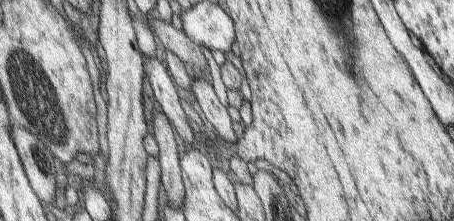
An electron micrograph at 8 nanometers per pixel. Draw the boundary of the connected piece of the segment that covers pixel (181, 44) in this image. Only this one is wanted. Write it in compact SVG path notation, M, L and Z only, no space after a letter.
M157 17L151 22L151 28L163 46L177 54L186 64L201 70L208 69L202 50L182 29L176 30L171 23Z

